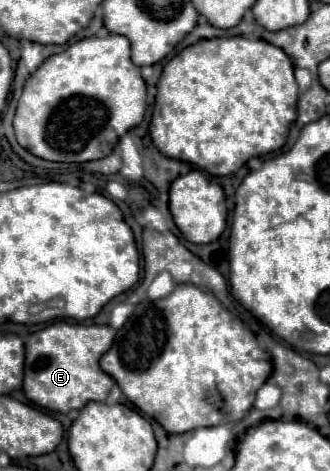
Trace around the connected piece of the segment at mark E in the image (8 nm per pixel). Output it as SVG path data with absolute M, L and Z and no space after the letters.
M55 321L45 329L31 333L25 343L25 397L43 409L59 413L81 409L89 401L105 401L113 379L101 371L99 359L113 343L113 337L115 329L109 325L81 325L67 321Z

